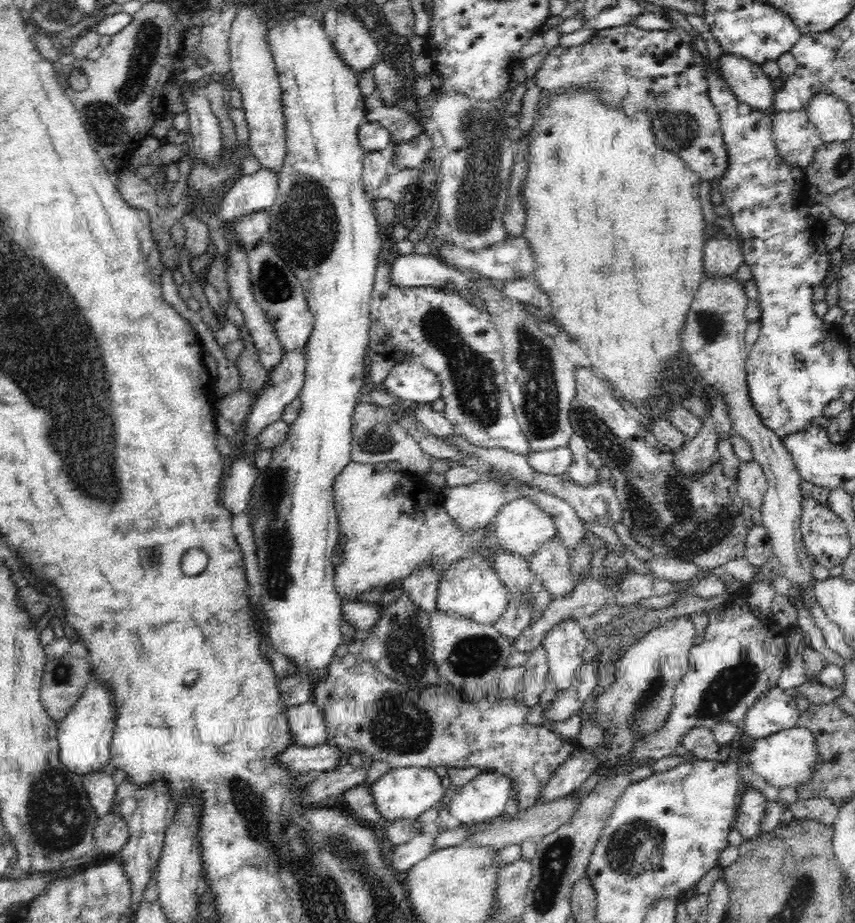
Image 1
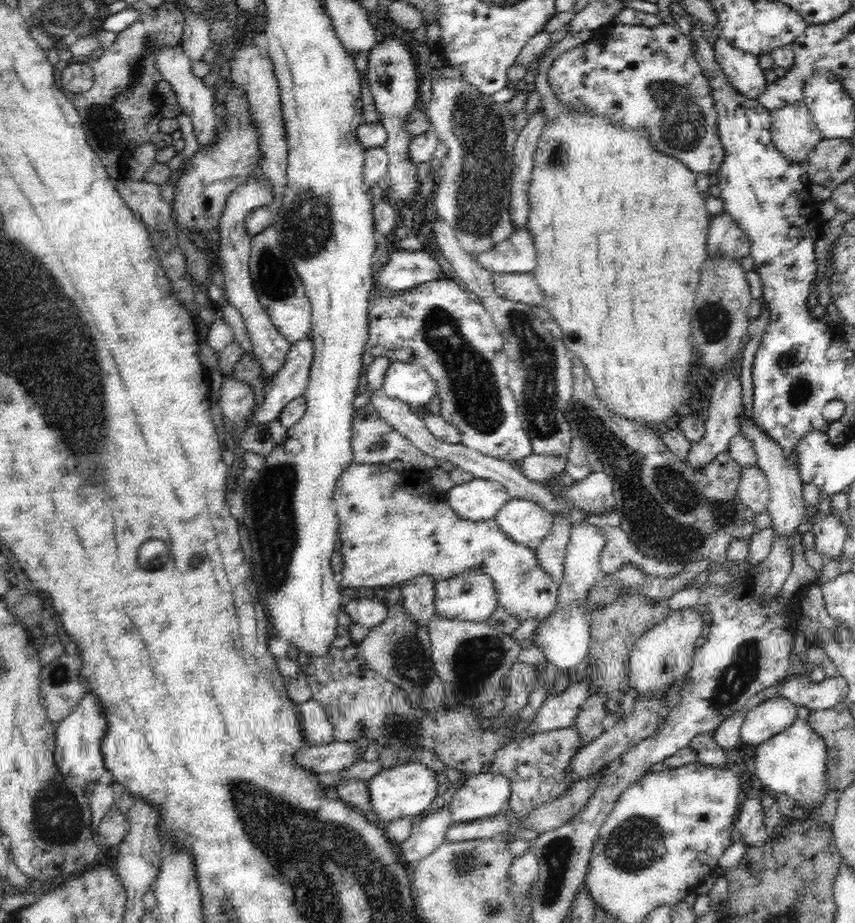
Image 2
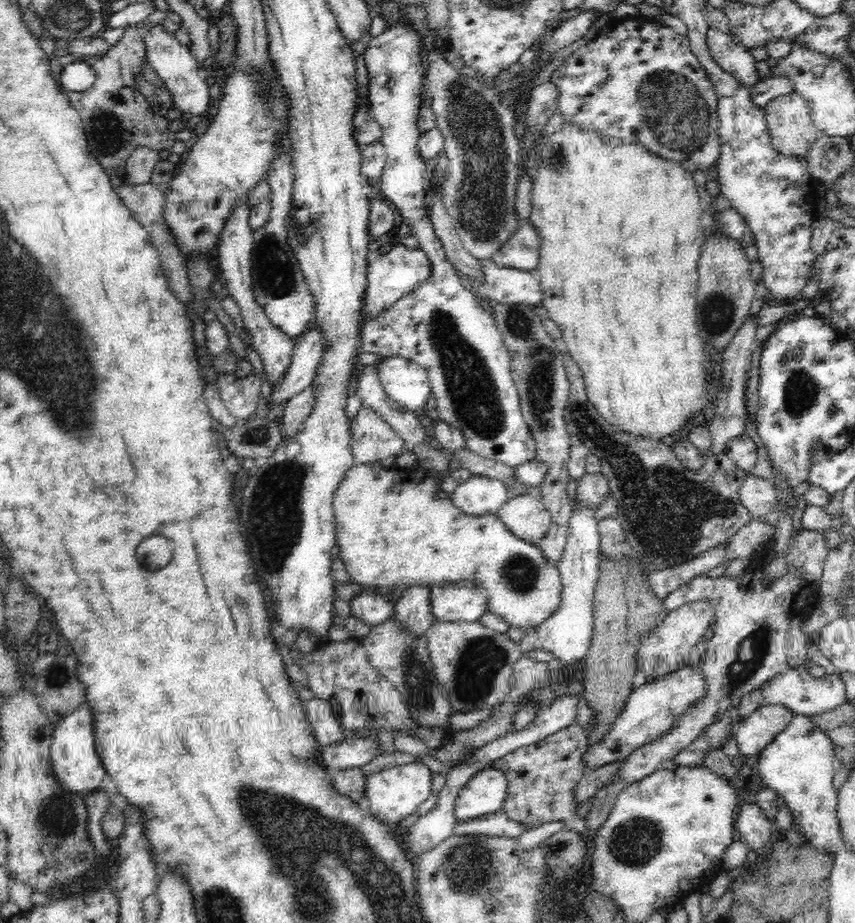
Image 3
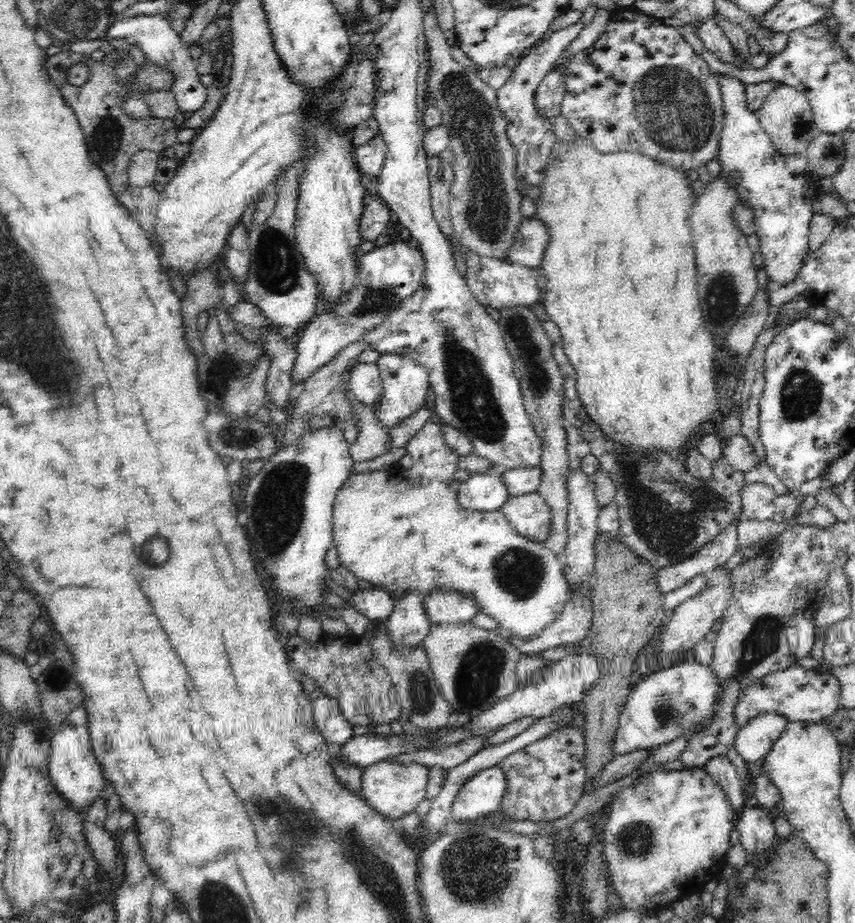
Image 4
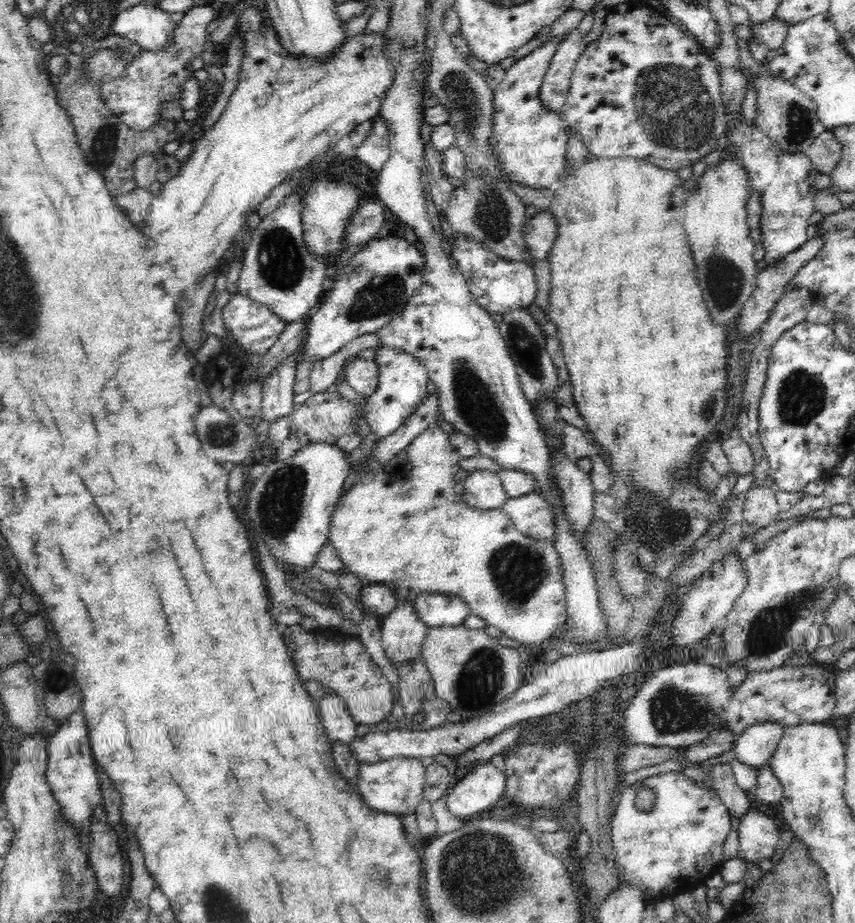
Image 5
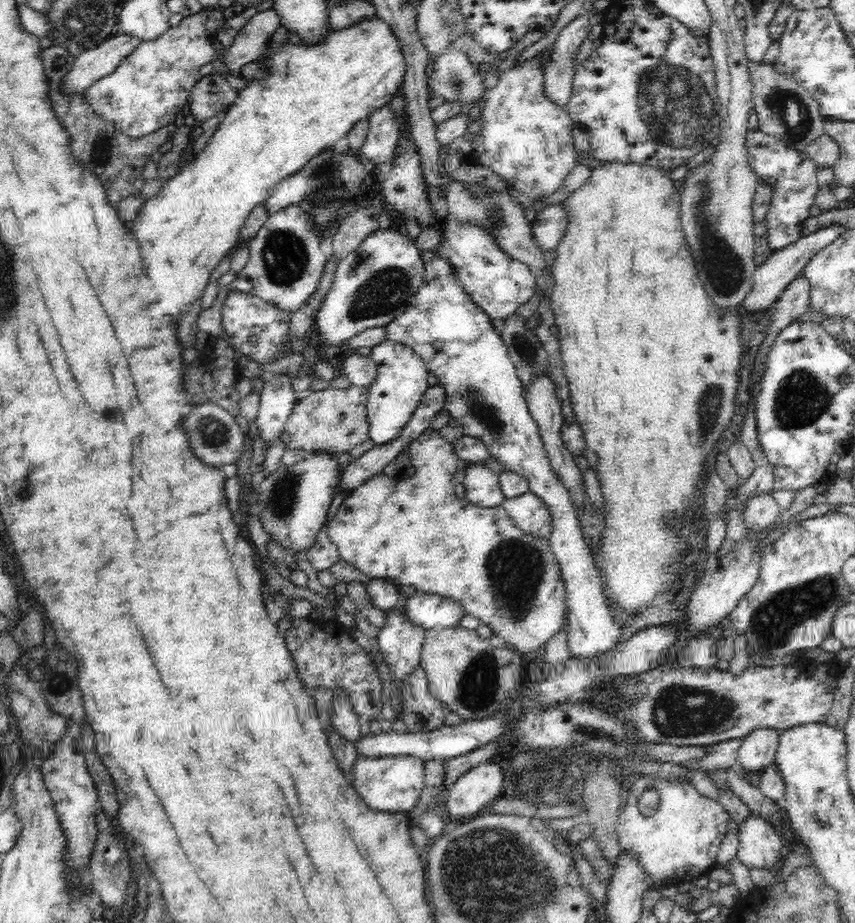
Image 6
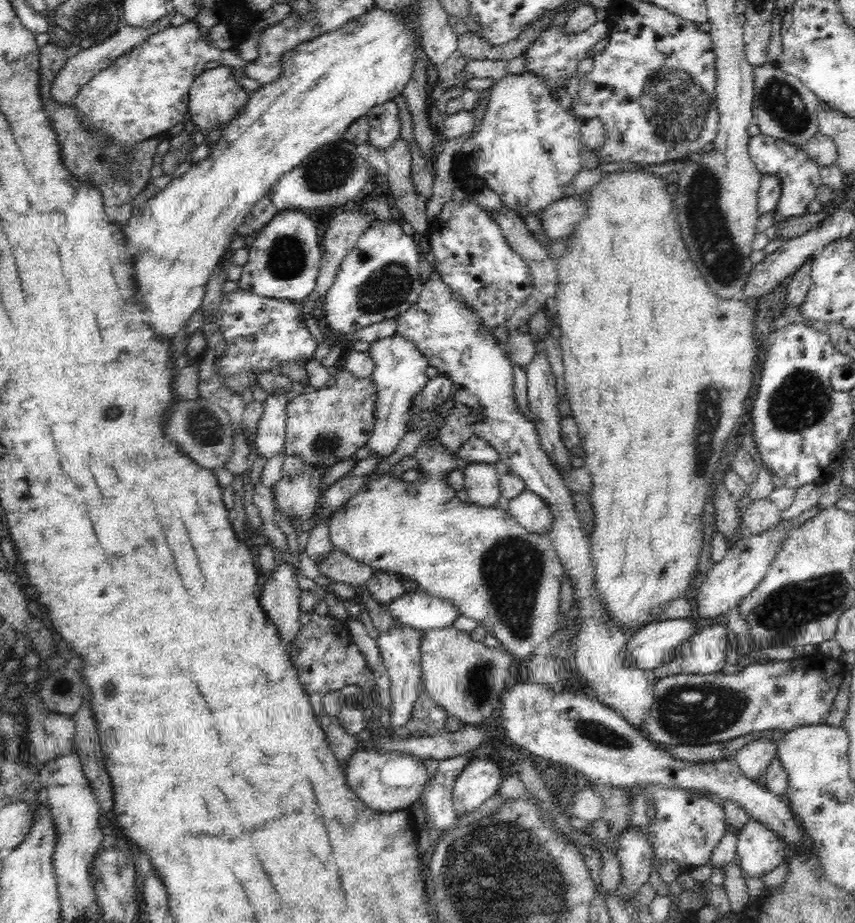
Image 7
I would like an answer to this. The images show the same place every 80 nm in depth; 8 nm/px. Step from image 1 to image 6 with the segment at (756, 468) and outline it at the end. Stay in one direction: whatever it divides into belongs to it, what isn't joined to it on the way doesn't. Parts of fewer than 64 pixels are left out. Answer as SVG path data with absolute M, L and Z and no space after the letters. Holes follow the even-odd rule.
M758 494L748 500L743 512L744 523L751 535L760 535L762 531L773 528L776 517L780 514L779 504L770 494Z

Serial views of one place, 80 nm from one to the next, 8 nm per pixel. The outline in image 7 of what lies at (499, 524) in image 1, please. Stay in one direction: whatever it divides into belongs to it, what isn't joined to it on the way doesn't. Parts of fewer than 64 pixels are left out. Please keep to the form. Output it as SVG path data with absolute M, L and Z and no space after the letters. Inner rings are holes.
M524 489L516 498L509 501L508 514L526 530L548 535L554 522L552 509L544 499L531 490Z

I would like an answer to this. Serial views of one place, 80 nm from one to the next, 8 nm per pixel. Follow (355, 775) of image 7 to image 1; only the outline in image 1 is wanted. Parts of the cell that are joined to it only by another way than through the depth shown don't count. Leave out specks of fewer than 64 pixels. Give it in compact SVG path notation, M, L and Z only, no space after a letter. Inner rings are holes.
M415 766L390 769L369 786L378 814L386 821L416 819L430 810L444 794L441 779L434 769Z

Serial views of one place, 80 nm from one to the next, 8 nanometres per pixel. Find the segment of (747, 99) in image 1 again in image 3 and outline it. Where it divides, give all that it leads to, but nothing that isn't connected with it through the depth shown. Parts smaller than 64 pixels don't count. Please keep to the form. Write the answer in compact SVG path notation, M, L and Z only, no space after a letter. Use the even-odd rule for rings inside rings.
M709 27L706 38L712 58L742 85L751 89L758 81L764 80L755 67L752 53L746 47L739 46L725 32L712 27Z

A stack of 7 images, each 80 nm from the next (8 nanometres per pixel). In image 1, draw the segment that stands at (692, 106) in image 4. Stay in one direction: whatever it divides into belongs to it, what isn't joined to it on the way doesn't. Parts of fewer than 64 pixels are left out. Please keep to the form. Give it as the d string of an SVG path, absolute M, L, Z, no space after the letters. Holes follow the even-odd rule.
M628 24L599 30L591 40L579 46L557 45L546 55L535 80L542 92L560 94L564 90L578 88L595 90L602 103L620 108L620 113L626 117L648 113L654 135L658 135L656 145L678 155L701 181L711 183L720 179L728 168L728 150L722 139L720 116L709 97L709 82L705 79L704 68L692 47L674 29L644 30Z

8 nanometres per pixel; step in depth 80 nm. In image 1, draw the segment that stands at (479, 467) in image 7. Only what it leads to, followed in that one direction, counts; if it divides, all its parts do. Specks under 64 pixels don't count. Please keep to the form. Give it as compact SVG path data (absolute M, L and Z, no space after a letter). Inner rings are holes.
M478 479L466 486L442 490L442 504L454 525L462 531L475 531L488 525L507 503L502 483Z

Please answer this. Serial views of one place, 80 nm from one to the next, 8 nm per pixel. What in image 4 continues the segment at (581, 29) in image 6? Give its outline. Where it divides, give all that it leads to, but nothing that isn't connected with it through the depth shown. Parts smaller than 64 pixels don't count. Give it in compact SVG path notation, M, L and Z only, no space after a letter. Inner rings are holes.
M566 63L550 69L536 88L534 100L538 113L543 118L552 119L561 114L561 105L566 94L564 68L566 68Z

